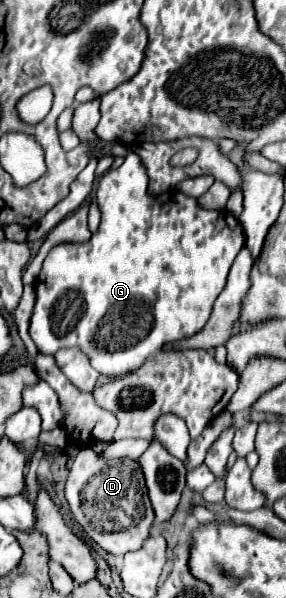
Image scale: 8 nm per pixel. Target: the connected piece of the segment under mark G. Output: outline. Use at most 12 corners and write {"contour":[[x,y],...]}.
{"contour":[[148,196],[54,246],[30,336],[122,376],[194,336],[244,248],[228,210]]}

